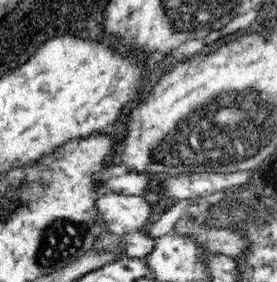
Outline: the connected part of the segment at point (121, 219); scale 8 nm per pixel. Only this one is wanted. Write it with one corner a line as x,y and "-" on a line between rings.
113,191
104,193
96,201
97,210
103,214
107,231
117,236
126,235
147,226
155,213
153,205
145,197
123,195

